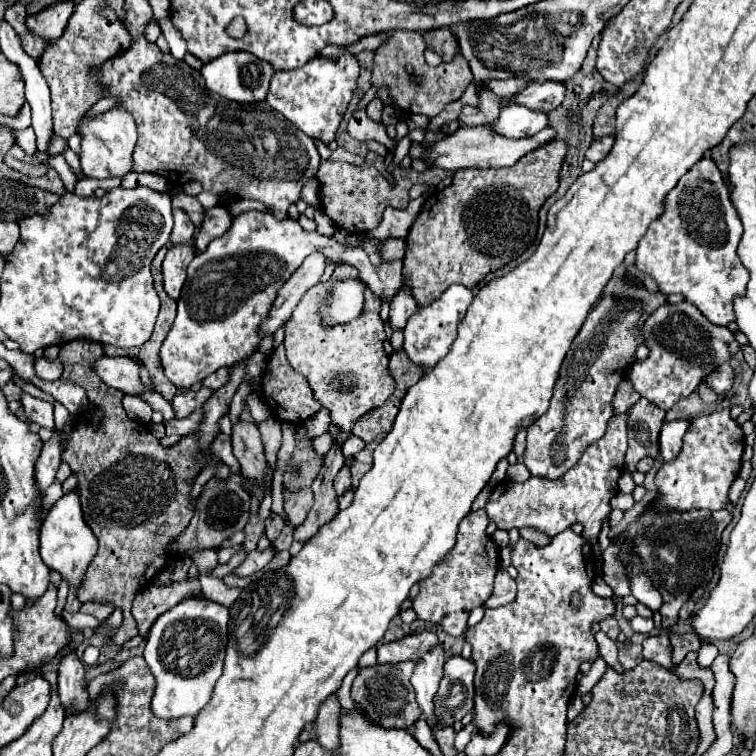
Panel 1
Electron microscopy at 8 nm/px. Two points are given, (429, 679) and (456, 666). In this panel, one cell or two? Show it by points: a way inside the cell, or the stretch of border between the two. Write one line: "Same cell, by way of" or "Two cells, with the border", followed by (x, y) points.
Two cells, with the border (437, 726), (438, 720), (436, 720), (434, 714), (434, 696), (439, 688), (440, 680), (443, 678), (447, 659)

